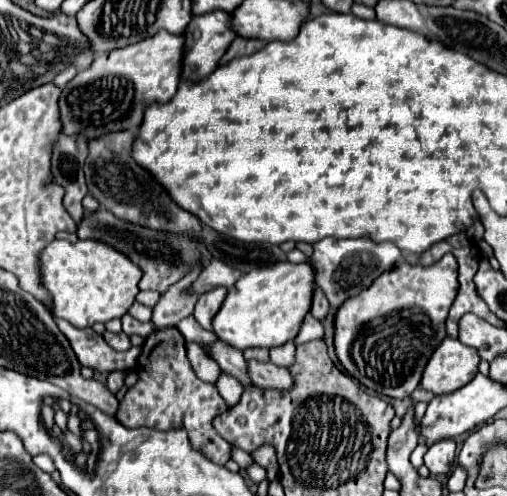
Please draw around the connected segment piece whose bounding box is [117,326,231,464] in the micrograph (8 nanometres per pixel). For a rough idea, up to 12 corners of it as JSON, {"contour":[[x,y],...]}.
{"contour":[[171,326],[143,342],[139,380],[121,400],[127,428],[185,428],[215,464],[229,442],[211,426],[227,410],[195,376]]}

